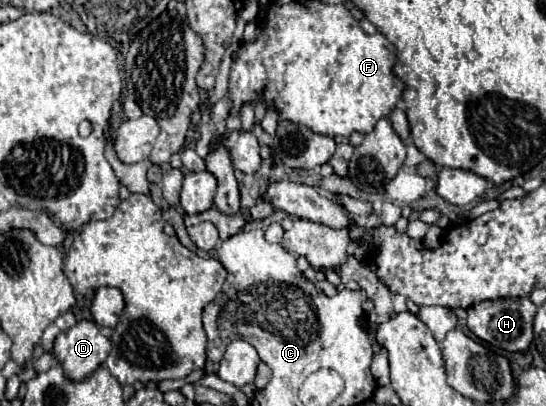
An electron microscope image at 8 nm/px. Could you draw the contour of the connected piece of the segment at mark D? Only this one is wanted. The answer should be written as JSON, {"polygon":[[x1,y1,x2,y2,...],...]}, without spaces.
{"polygon":[[80,321,72,329,60,331,52,351,68,379,84,381,106,361,110,347,94,321]]}

